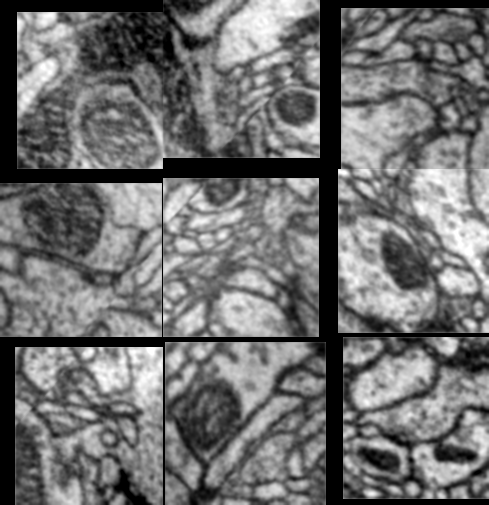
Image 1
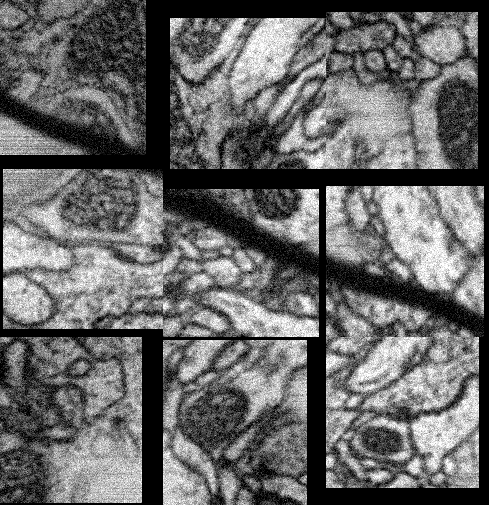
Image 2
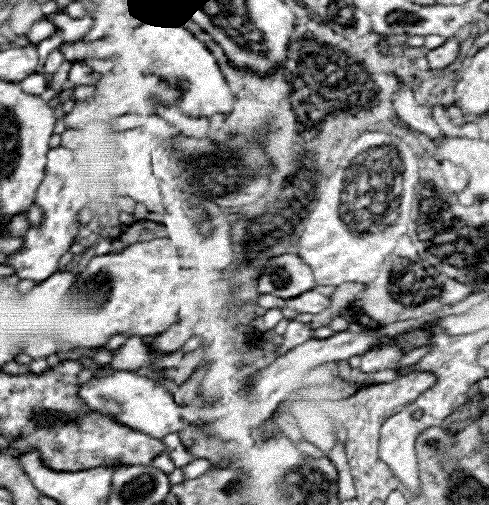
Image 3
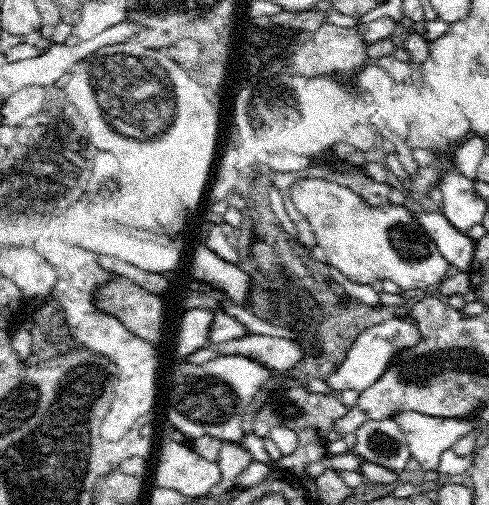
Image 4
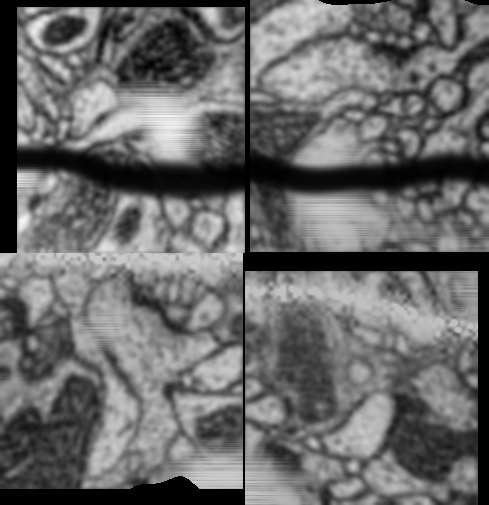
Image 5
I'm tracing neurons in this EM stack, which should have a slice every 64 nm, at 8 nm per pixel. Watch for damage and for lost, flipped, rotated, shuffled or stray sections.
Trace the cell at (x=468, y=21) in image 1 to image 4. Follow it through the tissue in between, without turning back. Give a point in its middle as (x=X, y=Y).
(x=352, y=6)

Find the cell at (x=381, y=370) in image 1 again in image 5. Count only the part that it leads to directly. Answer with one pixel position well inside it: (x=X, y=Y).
(x=364, y=434)

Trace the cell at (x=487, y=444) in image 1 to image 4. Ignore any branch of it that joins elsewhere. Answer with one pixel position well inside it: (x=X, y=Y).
(x=428, y=438)

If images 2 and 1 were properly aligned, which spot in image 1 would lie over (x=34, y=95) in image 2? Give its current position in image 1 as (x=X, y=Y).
(x=60, y=74)

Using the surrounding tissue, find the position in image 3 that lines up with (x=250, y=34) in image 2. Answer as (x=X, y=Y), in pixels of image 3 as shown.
(x=211, y=63)

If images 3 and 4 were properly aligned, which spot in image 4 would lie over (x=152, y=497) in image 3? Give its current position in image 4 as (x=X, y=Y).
(x=373, y=448)

